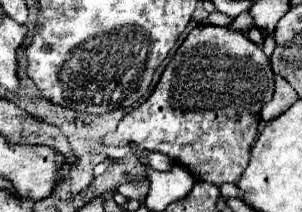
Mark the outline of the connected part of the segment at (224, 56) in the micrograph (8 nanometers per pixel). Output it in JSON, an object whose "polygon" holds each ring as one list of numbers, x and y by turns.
{"polygon":[[199,24,187,34,171,62,167,64,153,94,123,116,115,130,113,146,141,146,143,150,161,152,173,162,181,162,185,168,189,168,195,180,211,182,215,186,237,182,247,168,249,148,257,136,259,110,265,102,271,100,273,86,273,70,259,44,251,42,239,30]]}

